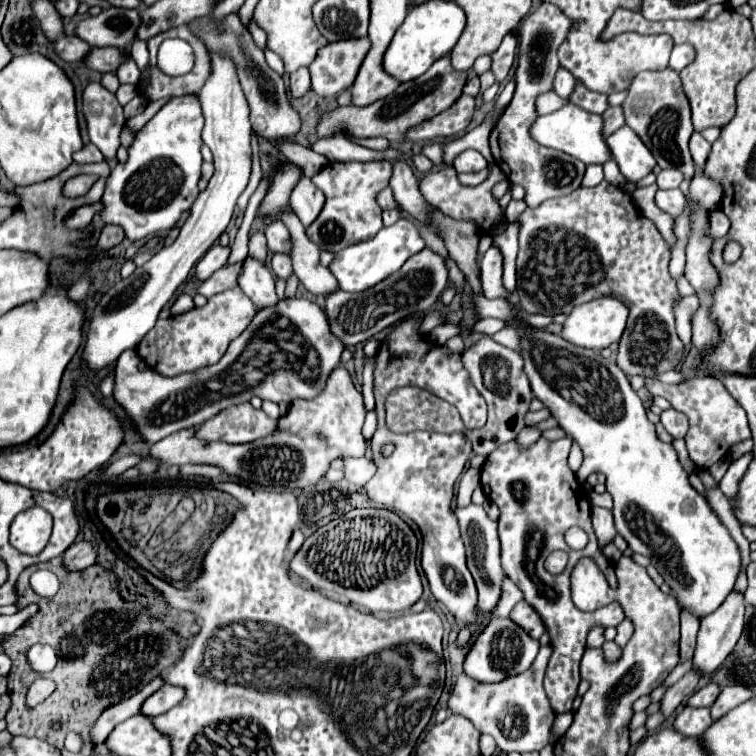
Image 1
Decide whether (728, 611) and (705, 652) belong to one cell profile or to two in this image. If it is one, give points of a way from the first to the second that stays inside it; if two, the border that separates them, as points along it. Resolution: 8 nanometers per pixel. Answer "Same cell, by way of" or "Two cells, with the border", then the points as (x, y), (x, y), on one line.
Same cell, by way of (719, 633)

